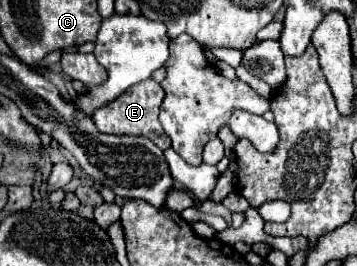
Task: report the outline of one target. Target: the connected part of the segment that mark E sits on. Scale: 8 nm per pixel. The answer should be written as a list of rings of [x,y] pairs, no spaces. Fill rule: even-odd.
[[[143,80],[135,86],[131,86],[127,92],[123,92],[117,100],[109,102],[107,106],[99,108],[93,114],[93,122],[103,134],[117,134],[117,136],[145,136],[153,140],[161,150],[171,148],[169,136],[163,132],[157,116],[159,116],[159,106],[163,102],[163,88],[155,80]]]

